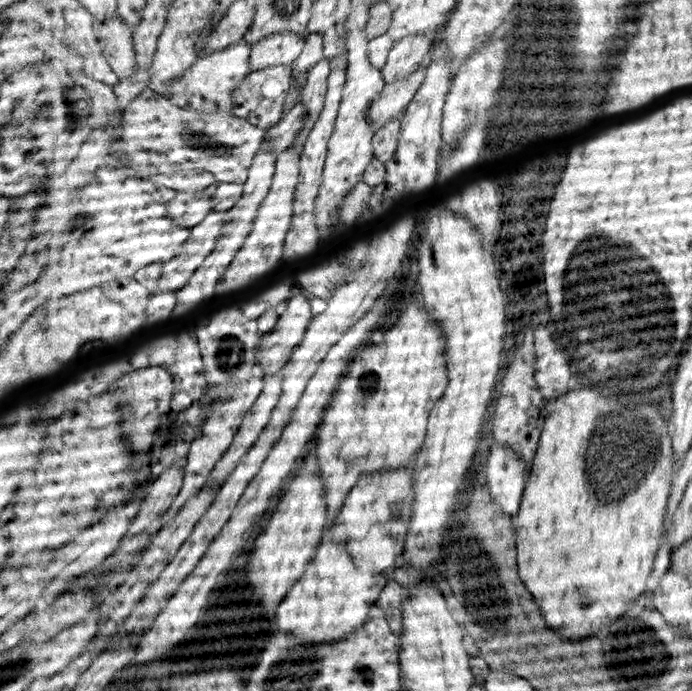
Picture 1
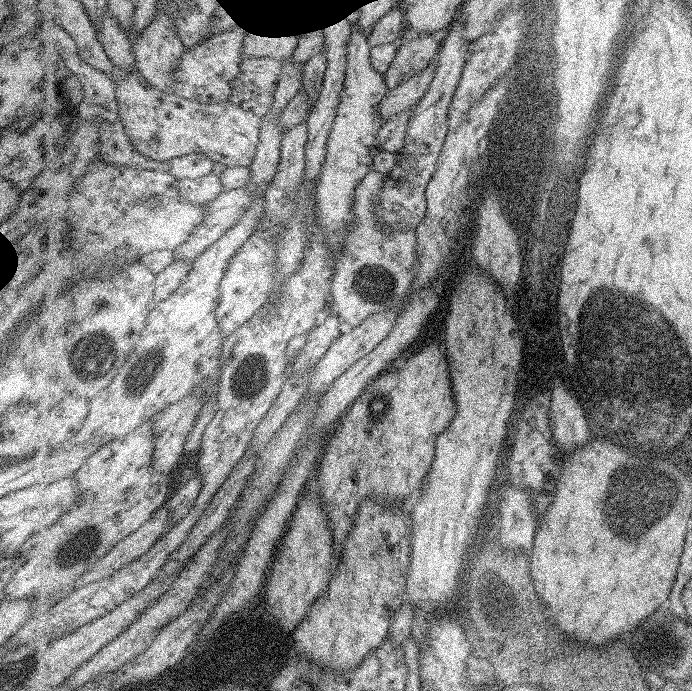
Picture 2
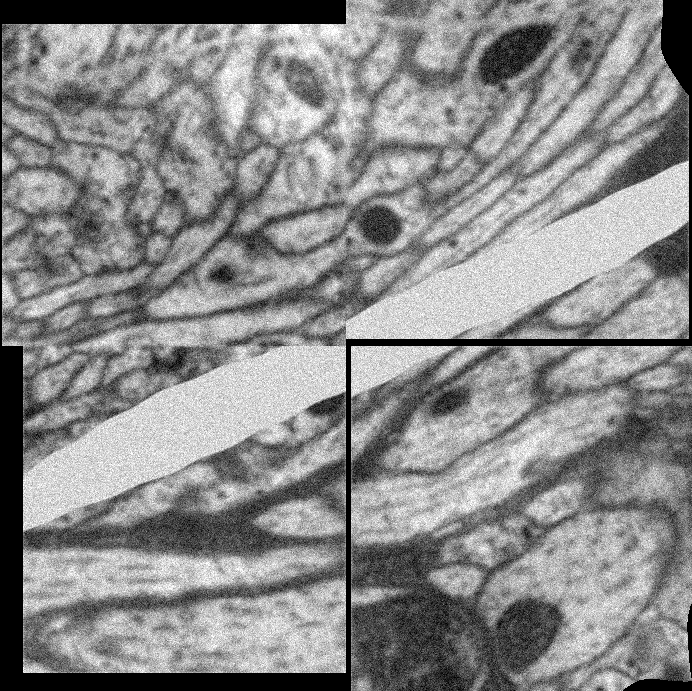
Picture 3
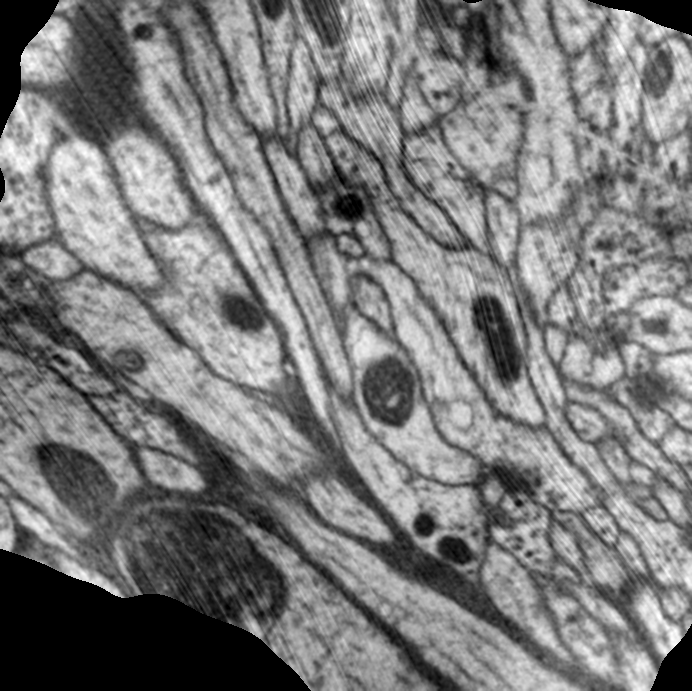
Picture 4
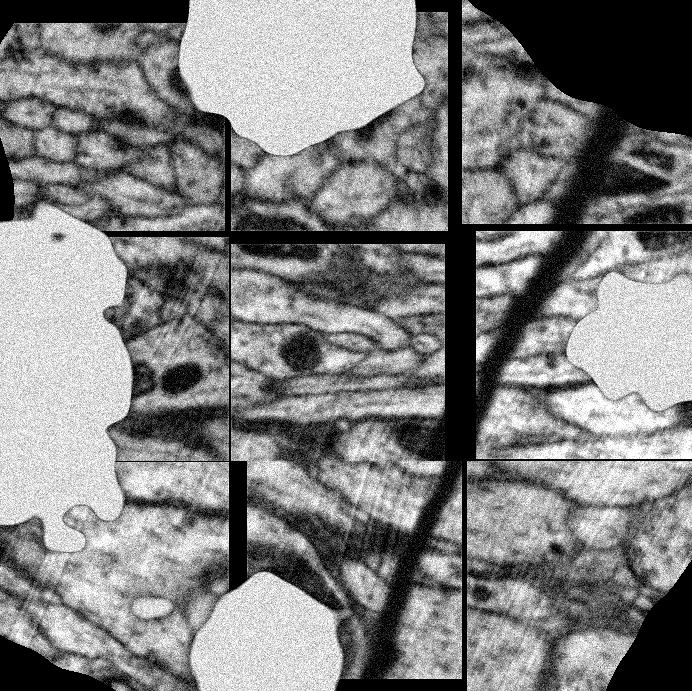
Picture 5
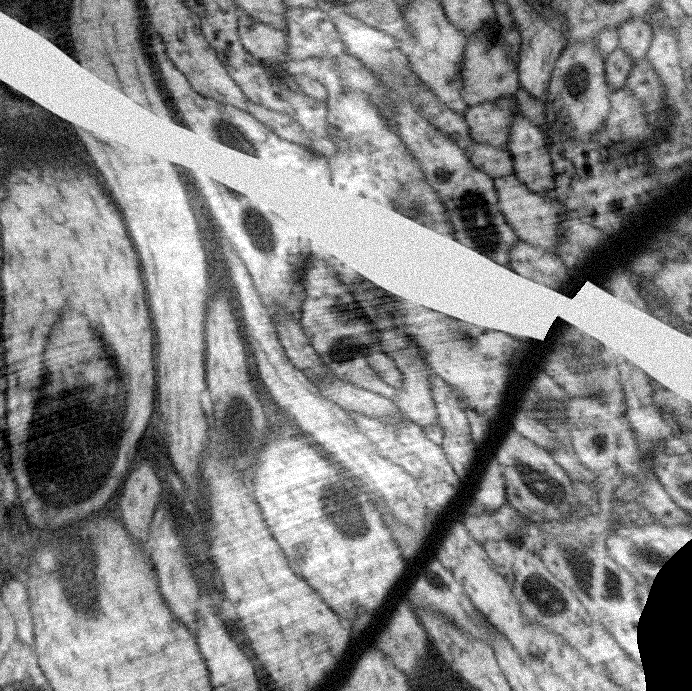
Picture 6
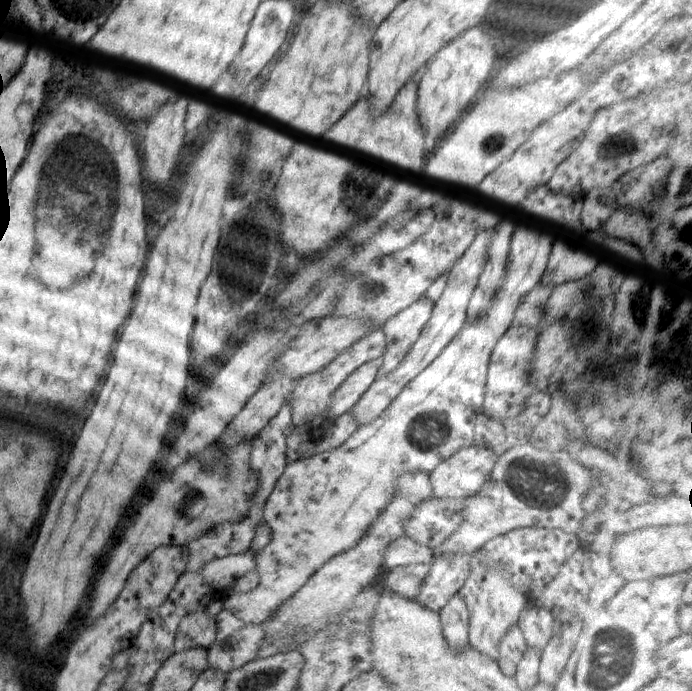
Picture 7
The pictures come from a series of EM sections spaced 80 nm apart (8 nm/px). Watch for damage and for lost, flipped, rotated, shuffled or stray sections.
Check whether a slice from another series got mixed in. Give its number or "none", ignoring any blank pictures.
none

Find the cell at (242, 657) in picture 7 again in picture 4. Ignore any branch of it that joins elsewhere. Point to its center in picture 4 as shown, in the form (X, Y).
(596, 520)

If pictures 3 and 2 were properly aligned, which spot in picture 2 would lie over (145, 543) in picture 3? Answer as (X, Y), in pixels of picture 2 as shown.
(538, 105)

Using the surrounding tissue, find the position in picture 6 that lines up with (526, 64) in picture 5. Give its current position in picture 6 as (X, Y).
(645, 387)

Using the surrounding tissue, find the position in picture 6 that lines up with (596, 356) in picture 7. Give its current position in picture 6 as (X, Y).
(562, 391)

